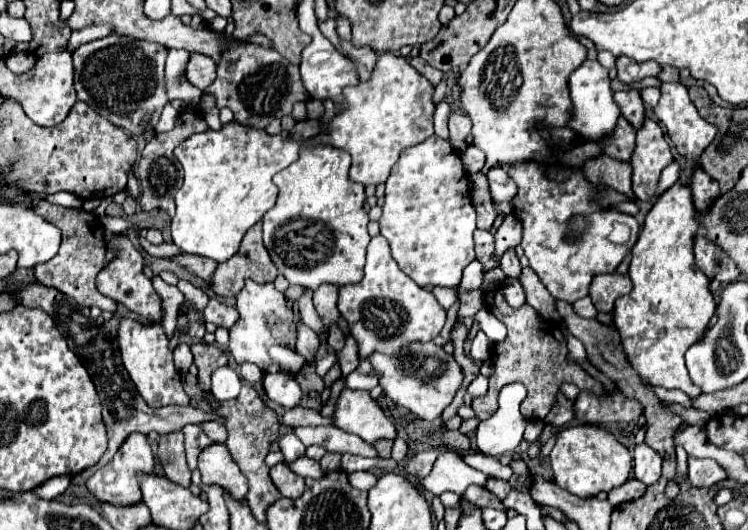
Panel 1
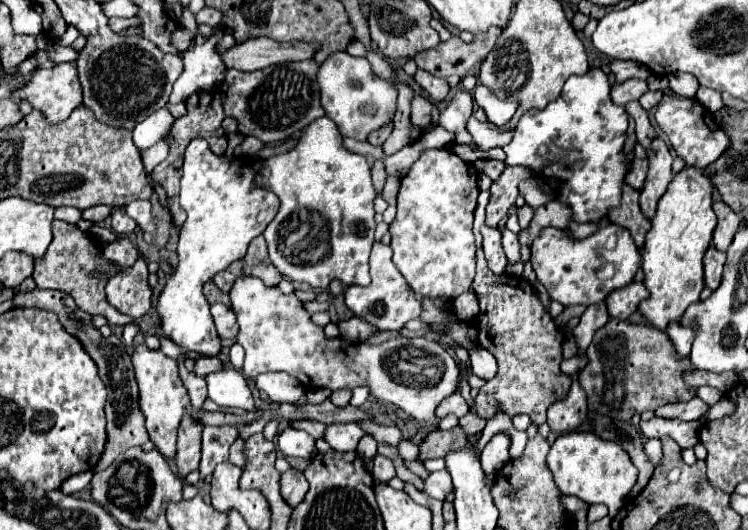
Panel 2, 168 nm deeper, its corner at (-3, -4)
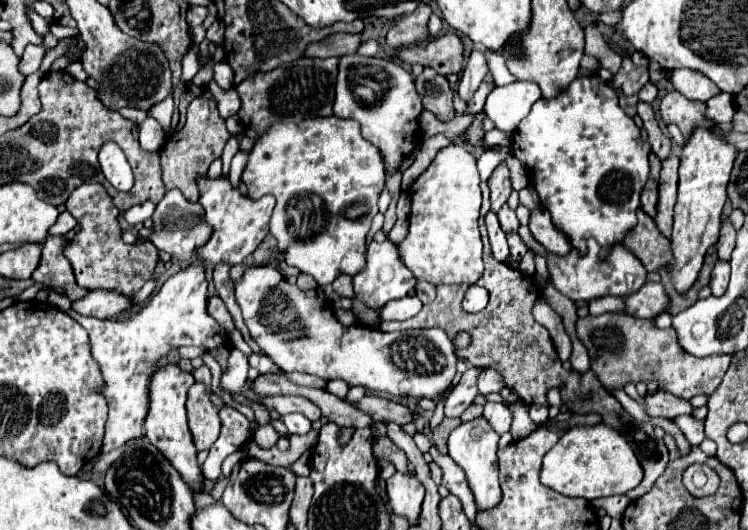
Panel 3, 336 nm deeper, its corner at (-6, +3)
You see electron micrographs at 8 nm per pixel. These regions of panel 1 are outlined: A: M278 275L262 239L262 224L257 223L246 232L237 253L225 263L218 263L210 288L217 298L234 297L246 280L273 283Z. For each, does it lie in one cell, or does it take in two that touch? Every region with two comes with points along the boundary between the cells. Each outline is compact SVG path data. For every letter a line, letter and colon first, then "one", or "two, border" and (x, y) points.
A: one

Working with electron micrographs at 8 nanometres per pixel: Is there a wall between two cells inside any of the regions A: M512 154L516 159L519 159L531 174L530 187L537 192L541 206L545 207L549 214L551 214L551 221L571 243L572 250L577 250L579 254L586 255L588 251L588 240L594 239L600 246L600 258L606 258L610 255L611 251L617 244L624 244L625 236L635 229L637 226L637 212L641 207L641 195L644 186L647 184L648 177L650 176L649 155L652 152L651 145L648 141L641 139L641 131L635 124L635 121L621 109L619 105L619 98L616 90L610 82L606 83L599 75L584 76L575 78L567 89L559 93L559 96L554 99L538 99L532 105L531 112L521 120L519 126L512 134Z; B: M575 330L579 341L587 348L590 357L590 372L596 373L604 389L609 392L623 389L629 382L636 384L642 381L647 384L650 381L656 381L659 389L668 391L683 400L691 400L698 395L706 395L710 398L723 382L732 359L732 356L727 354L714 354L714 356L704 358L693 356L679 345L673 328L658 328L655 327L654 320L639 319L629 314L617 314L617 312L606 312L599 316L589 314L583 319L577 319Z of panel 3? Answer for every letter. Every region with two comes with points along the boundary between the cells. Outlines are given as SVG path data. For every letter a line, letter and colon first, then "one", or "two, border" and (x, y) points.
A: one
B: one

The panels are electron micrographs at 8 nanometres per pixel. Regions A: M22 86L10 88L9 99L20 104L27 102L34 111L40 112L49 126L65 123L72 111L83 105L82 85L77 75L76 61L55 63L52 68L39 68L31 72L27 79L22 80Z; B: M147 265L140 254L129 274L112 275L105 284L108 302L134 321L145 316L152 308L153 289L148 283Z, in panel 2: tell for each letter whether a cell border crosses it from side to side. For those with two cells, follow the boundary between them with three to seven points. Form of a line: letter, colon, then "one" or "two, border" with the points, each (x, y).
A: one
B: one

